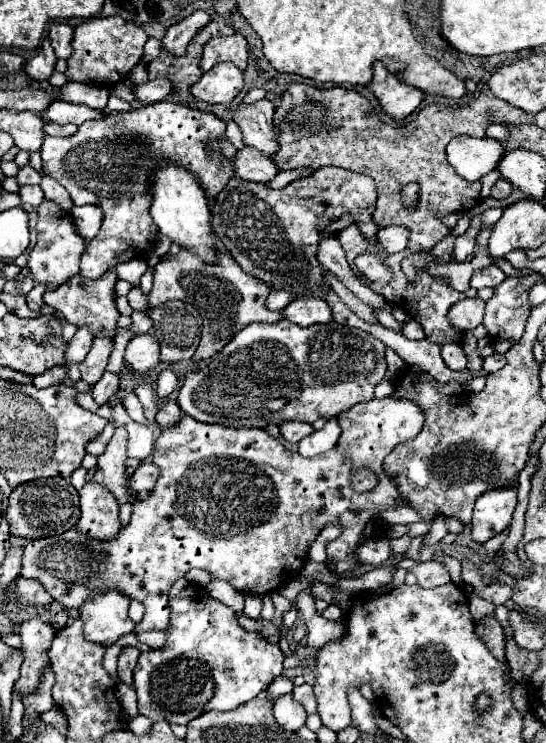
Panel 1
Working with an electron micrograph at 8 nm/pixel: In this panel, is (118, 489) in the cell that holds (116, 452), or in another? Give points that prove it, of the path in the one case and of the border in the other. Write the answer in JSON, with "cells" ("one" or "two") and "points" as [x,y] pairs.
{"cells":"one","points":[[117,489]]}

